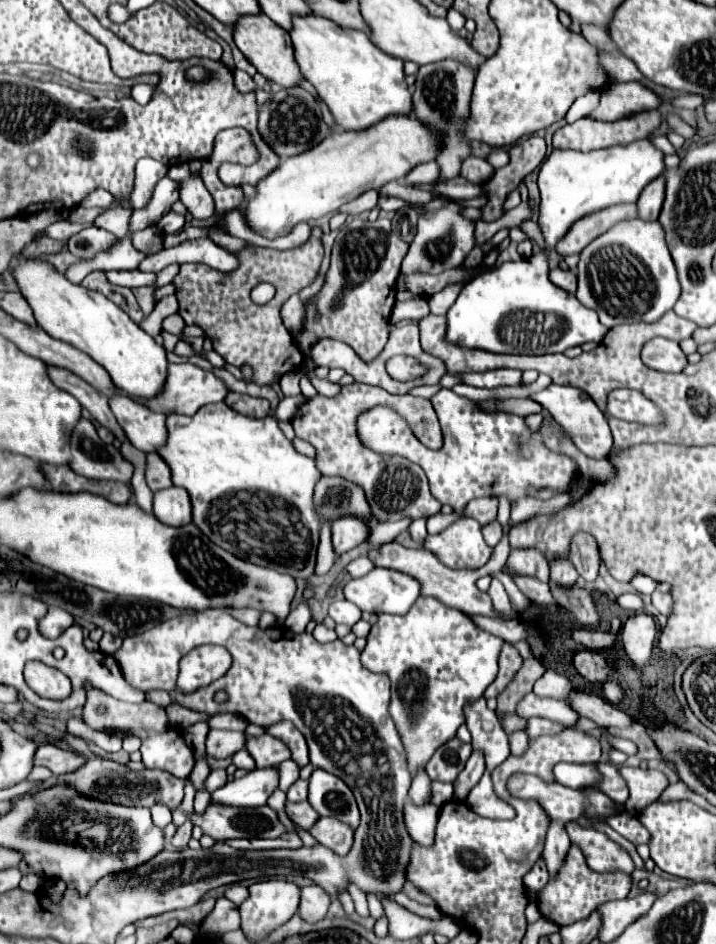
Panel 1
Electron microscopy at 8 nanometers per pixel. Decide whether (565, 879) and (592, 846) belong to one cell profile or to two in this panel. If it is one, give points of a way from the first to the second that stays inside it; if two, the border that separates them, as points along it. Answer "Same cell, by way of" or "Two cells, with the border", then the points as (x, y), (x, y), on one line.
Two cells, with the border (572, 842), (581, 846), (588, 868), (595, 871), (595, 873), (621, 872), (631, 876)

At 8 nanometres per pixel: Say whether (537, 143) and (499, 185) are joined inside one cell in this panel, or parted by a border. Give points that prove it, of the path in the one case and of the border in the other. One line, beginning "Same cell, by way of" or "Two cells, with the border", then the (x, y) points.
Same cell, by way of (520, 167)

